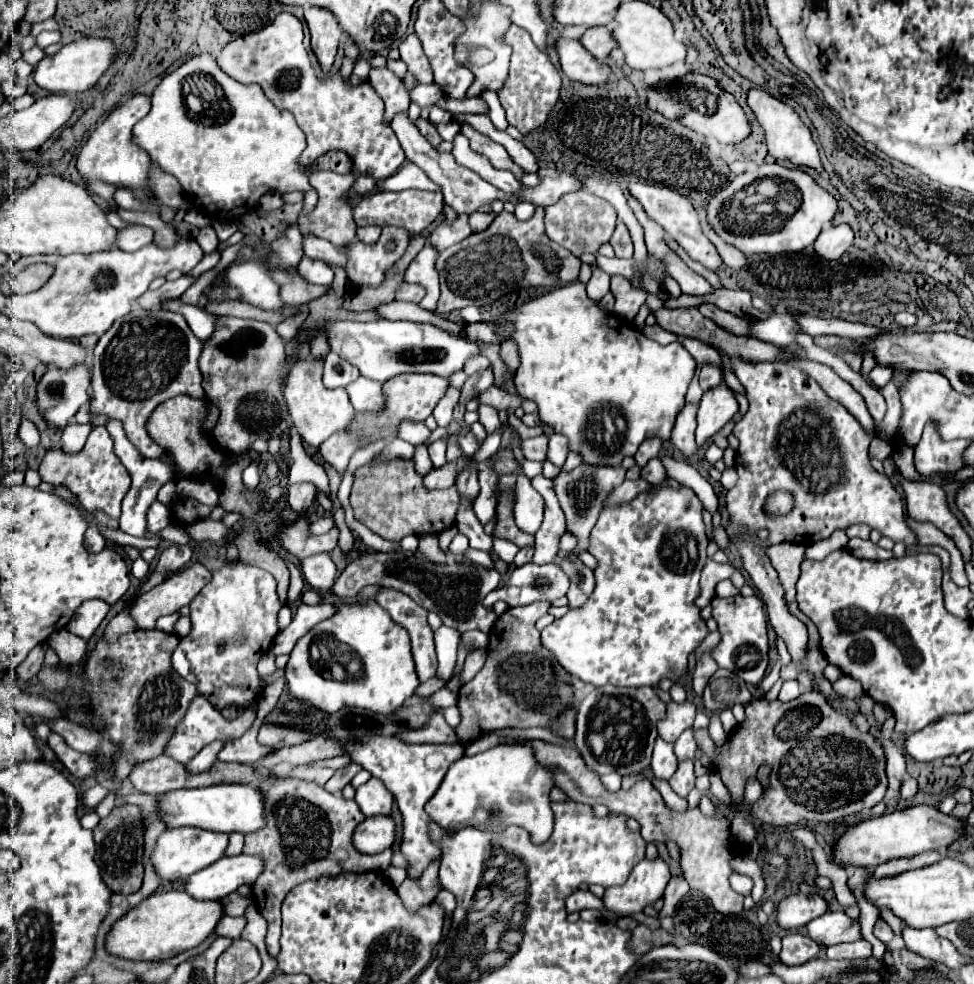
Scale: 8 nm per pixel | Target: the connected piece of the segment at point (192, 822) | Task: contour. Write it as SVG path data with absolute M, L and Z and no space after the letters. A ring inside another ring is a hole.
M218 783L202 789L178 789L164 793L160 799L160 813L168 827L200 827L222 833L256 833L266 827L264 793L258 787L242 783Z

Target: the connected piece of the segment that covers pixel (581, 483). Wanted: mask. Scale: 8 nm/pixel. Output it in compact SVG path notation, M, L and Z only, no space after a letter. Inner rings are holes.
M578 465L572 473L560 473L554 479L554 487L556 487L556 495L560 501L560 507L566 515L566 523L568 523L568 531L572 531L574 535L578 535L578 545L572 551L572 555L576 557L578 549L586 549L588 547L588 535L598 519L598 513L602 511L602 501L604 497L618 487L624 481L624 467L592 467L592 465Z

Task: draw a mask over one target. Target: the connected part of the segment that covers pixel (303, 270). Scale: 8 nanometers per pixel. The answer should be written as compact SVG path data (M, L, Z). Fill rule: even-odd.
M302 257L300 265L298 265L298 273L302 275L304 281L308 283L316 283L316 285L330 285L334 279L334 271L328 263L320 261L320 259L312 259L312 257Z

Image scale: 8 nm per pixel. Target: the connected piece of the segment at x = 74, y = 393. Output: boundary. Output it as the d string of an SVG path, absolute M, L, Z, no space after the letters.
M72 367L70 371L48 369L36 385L36 403L48 425L64 429L78 409L90 401L88 367Z

